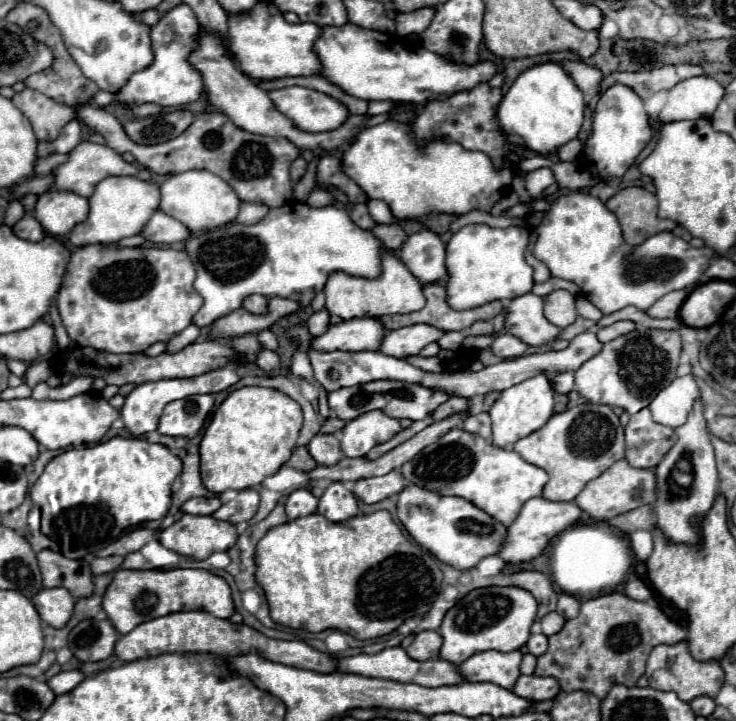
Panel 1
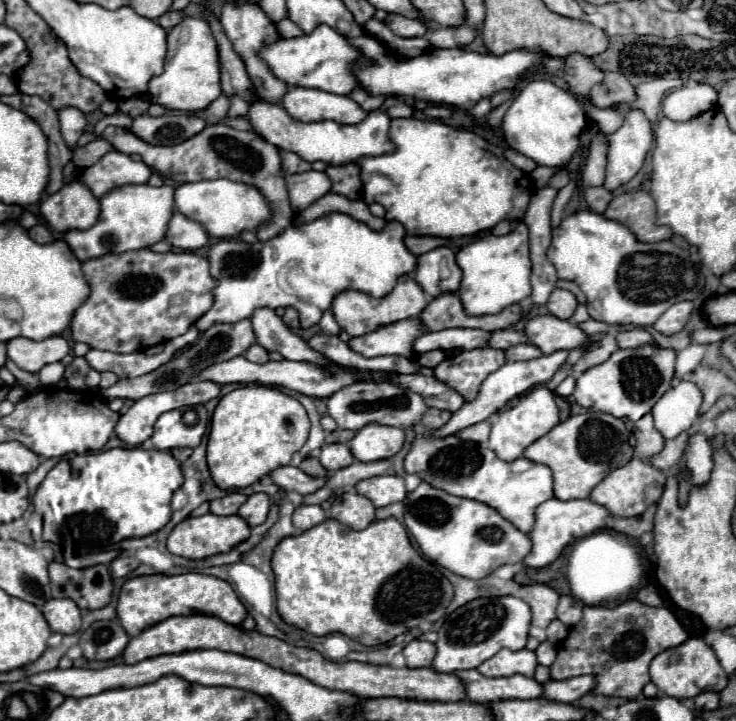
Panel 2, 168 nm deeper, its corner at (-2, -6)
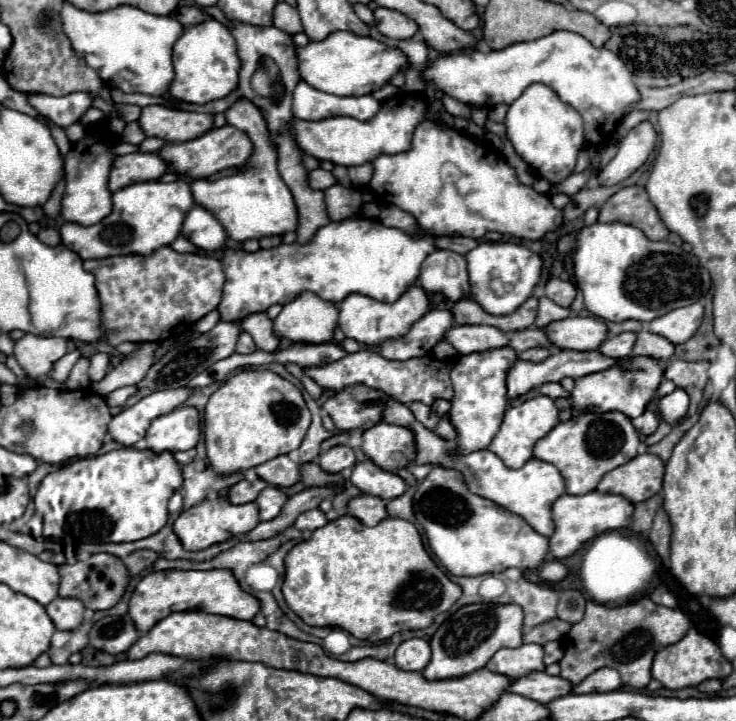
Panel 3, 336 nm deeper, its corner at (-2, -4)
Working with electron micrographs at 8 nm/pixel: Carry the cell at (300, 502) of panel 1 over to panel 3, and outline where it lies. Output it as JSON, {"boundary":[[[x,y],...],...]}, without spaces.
{"boundary":[[[309,509],[305,513],[301,513],[297,519],[295,519],[295,527],[299,531],[315,531],[319,527],[323,527],[327,523],[325,515],[321,509]]]}

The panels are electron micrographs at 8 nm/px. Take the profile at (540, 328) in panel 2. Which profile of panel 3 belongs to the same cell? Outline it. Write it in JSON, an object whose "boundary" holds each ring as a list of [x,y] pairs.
{"boundary":[[[569,317],[563,321],[553,321],[543,331],[555,347],[575,351],[593,351],[607,337],[605,323],[593,317]]]}

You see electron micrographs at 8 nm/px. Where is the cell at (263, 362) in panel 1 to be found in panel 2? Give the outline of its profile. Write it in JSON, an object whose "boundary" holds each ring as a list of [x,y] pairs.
{"boundary":[[[251,345],[251,347],[247,349],[245,357],[247,357],[249,361],[253,361],[253,363],[265,363],[265,361],[269,361],[269,355],[267,355],[267,351],[265,351],[261,345]]]}

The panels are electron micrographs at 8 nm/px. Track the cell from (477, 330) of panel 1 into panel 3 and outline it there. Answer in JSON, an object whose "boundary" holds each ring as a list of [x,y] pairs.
{"boundary":[[[527,327],[527,329],[511,333],[509,335],[509,347],[513,347],[513,351],[525,351],[531,347],[547,347],[547,349],[555,351],[555,347],[549,343],[545,331],[539,327]]]}

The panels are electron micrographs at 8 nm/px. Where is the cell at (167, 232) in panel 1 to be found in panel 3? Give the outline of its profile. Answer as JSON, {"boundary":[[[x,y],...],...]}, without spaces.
{"boundary":[[[195,205],[185,217],[181,235],[185,235],[195,247],[203,251],[217,251],[225,247],[227,233],[219,225],[219,221],[203,207]]]}

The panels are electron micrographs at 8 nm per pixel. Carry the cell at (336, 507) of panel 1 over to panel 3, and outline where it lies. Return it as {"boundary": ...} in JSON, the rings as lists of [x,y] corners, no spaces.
{"boundary":[[[359,495],[359,497],[351,499],[347,503],[347,509],[349,509],[349,515],[357,517],[367,527],[377,525],[381,519],[387,517],[385,501],[381,497],[373,497],[373,495]]]}

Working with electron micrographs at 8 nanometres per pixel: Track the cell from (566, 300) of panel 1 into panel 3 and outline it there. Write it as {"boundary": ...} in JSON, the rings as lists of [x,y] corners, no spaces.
{"boundary":[[[551,277],[545,285],[545,297],[549,297],[559,307],[569,307],[575,299],[575,285],[571,281],[561,281],[557,277]]]}

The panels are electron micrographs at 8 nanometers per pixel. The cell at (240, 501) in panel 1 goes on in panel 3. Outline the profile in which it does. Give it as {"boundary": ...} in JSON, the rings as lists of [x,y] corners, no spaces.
{"boundary":[[[265,487],[259,497],[255,499],[257,507],[259,507],[259,519],[261,521],[269,521],[273,517],[277,517],[277,513],[281,511],[283,503],[287,501],[287,495],[277,489],[277,487]]]}

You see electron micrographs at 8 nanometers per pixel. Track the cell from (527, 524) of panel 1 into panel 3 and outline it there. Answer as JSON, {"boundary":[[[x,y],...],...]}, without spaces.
{"boundary":[[[591,491],[579,497],[561,495],[551,507],[555,531],[549,537],[549,555],[553,559],[563,559],[567,555],[573,555],[585,541],[593,539],[595,535],[625,527],[631,519],[631,513],[633,513],[633,505],[619,495],[603,495],[599,491]]]}

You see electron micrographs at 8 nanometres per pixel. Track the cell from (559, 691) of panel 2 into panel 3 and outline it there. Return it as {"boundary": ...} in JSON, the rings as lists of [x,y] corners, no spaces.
{"boundary":[[[601,667],[601,671],[593,671],[593,675],[587,675],[579,685],[575,685],[571,693],[605,693],[615,689],[621,689],[619,673],[611,667]]]}

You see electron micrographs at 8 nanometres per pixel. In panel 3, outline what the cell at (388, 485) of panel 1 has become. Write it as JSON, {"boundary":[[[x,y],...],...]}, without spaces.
{"boundary":[[[371,461],[357,463],[357,465],[353,467],[353,471],[351,471],[349,481],[351,481],[361,493],[375,495],[375,497],[381,497],[381,499],[385,499],[385,501],[403,495],[405,489],[407,489],[405,481],[403,481],[397,473],[383,471],[383,469],[379,469],[379,467],[377,467],[375,463],[371,463]]]}

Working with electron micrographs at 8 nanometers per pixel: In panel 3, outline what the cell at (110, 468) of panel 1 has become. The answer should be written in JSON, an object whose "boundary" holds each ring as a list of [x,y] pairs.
{"boundary":[[[121,447],[97,457],[75,459],[57,471],[49,473],[33,501],[37,513],[43,515],[43,535],[61,541],[65,547],[79,547],[83,543],[125,543],[139,541],[157,533],[167,523],[167,503],[171,495],[183,485],[181,465],[175,461],[173,453],[163,451],[139,451],[133,447]]]}

